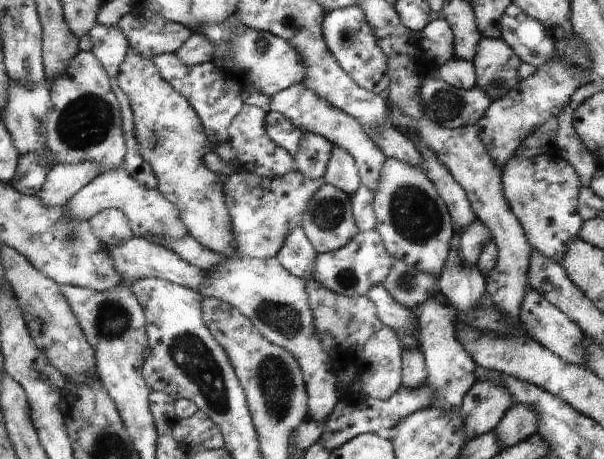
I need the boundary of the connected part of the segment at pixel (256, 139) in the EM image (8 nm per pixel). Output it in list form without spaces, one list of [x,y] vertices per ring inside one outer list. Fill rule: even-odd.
[[[243,103],[241,111],[228,127],[227,141],[236,151],[236,158],[241,171],[251,172],[261,177],[281,178],[295,169],[293,157],[274,141],[267,130],[268,111],[248,103]]]

